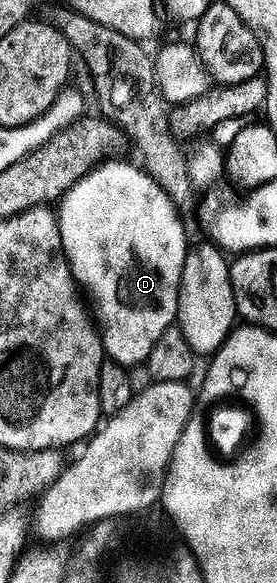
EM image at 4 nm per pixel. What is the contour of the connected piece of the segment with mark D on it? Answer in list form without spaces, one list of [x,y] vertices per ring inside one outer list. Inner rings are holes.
[[[106,161],[96,166],[90,174],[83,176],[67,192],[65,199],[61,200],[61,207],[62,211],[60,210],[58,215],[58,224],[62,230],[62,244],[66,250],[66,260],[70,262],[70,268],[79,288],[85,292],[88,299],[88,294],[90,294],[91,300],[89,299],[89,302],[92,304],[92,311],[96,316],[97,326],[100,328],[100,342],[105,354],[113,362],[119,363],[127,369],[134,369],[137,363],[145,364],[149,360],[152,349],[156,349],[156,341],[160,341],[160,337],[164,337],[164,333],[169,327],[175,326],[178,318],[178,302],[180,301],[180,289],[182,288],[182,266],[186,263],[187,252],[185,250],[174,252],[168,244],[158,243],[158,239],[170,239],[174,235],[174,230],[179,230],[180,220],[177,209],[165,192],[158,187],[156,181],[150,179],[141,167],[135,166],[130,161]]]

